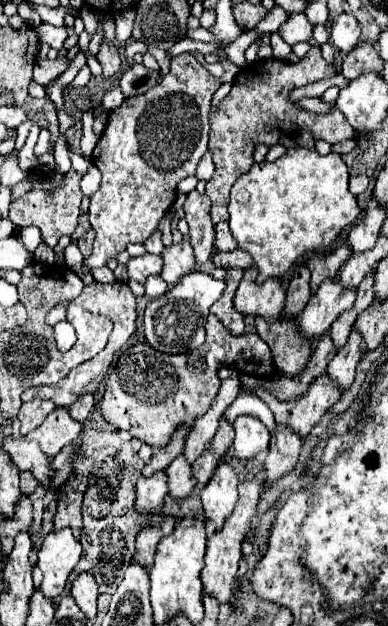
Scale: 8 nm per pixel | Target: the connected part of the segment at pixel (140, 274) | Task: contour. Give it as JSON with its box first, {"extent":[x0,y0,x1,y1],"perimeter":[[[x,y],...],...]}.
{"extent":[127,253,163,283],"perimeter":[[[145,253],[141,257],[131,257],[127,263],[127,273],[129,279],[135,279],[139,283],[145,283],[149,275],[157,275],[163,269],[163,259],[159,255]]]}

